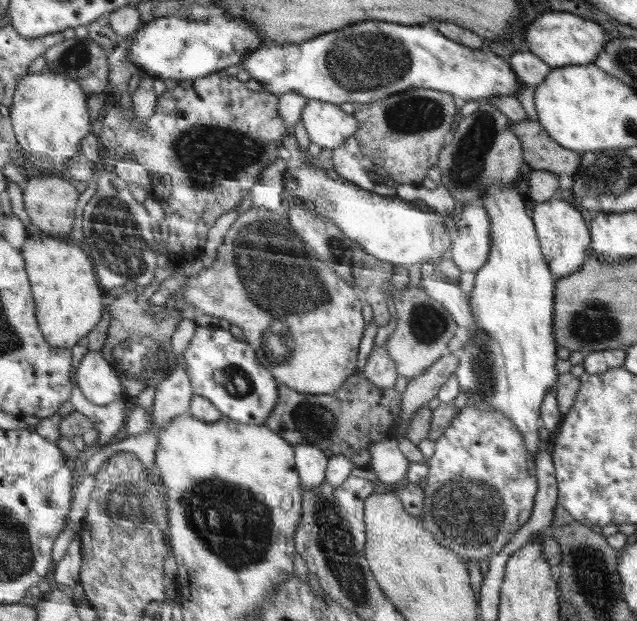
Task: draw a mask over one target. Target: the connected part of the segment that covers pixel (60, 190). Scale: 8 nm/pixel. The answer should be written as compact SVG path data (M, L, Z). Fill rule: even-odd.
M35 173L29 175L27 186L23 190L23 200L25 210L31 218L32 230L63 239L63 234L69 234L73 228L77 198L79 198L79 194L75 192L73 182L69 179L65 180L62 176L37 175Z

